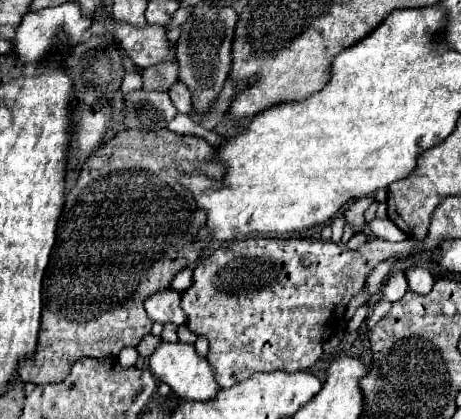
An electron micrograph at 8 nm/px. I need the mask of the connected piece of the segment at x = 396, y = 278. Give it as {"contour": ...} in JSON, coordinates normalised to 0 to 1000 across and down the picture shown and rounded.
{"contour":[[[855,644],[833,673],[833,683],[824,692],[824,711],[842,716],[842,721],[859,721],[859,716],[872,711],[872,702],[881,692],[885,692],[885,673],[881,673],[876,649],[872,644]]]}

